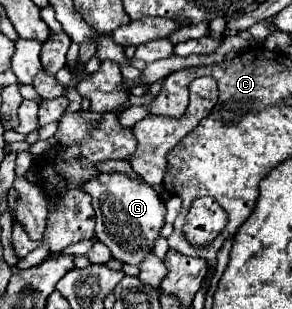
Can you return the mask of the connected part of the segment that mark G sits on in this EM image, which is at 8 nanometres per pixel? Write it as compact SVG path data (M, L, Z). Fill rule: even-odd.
M99 174L93 178L93 182L87 182L85 188L89 190L89 196L93 198L95 208L95 236L103 244L95 244L87 258L93 264L105 264L111 254L113 258L119 258L125 264L139 266L155 246L155 240L159 238L159 230L165 226L165 204L155 194L155 190L139 180L133 180L125 174ZM111 250L111 252L109 252Z

